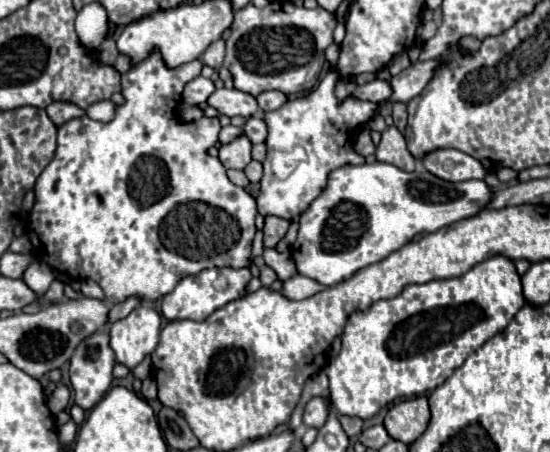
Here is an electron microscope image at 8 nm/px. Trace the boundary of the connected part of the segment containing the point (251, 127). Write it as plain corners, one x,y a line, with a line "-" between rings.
260,116
250,118
242,130
244,130
244,134
248,134
248,138
250,138
254,144
264,142
266,136
268,136
268,126
266,126
266,122
264,122

